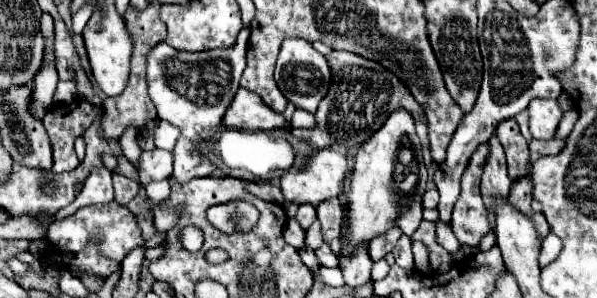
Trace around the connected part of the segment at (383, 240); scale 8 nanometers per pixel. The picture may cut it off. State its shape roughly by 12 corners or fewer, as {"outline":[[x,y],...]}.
{"outline":[[399,227],[373,239],[369,245],[371,261],[391,253],[401,235]]}

